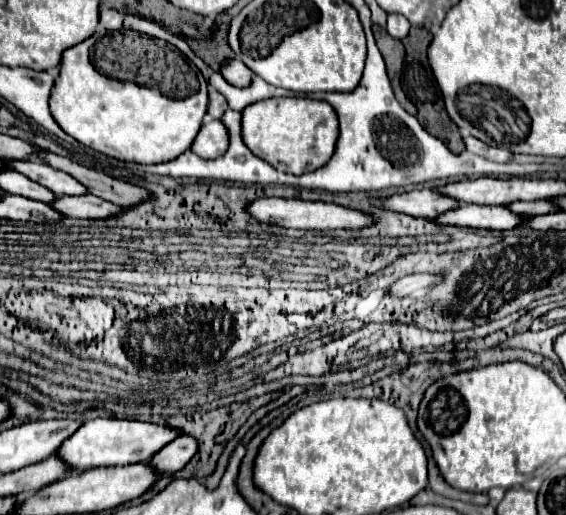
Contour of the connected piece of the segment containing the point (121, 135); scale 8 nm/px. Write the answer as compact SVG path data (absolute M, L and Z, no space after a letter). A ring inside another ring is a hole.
M96 37L64 51L60 77L50 101L56 123L80 143L120 161L142 165L166 163L188 151L206 115L206 83L202 81L200 89L186 99L170 99L158 89L110 79L90 61L90 47L94 43Z

